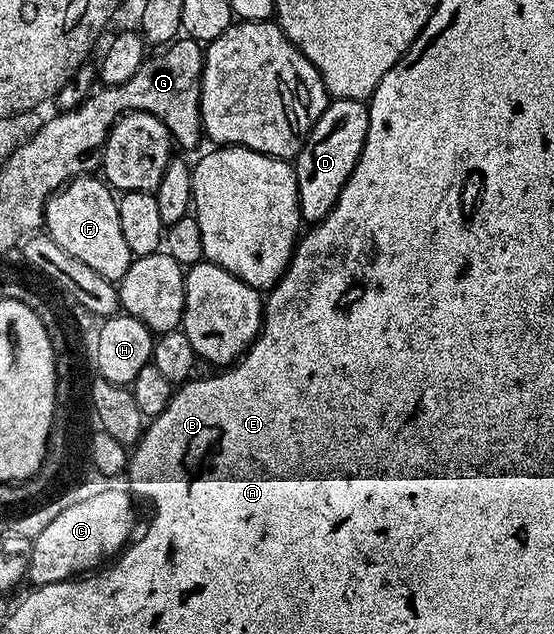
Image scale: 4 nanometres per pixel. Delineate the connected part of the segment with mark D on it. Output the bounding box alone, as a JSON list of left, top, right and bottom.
[293,98,369,223]

